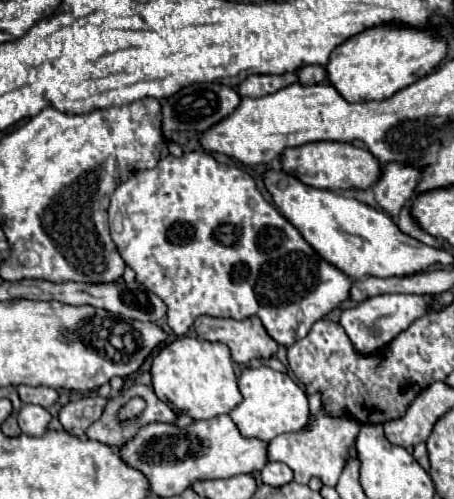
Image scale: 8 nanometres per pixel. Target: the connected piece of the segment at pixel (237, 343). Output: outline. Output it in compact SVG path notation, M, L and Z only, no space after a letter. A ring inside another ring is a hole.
M199 316L193 322L193 328L201 340L223 342L237 364L249 364L257 358L269 358L277 352L275 340L271 340L259 318L233 320Z

